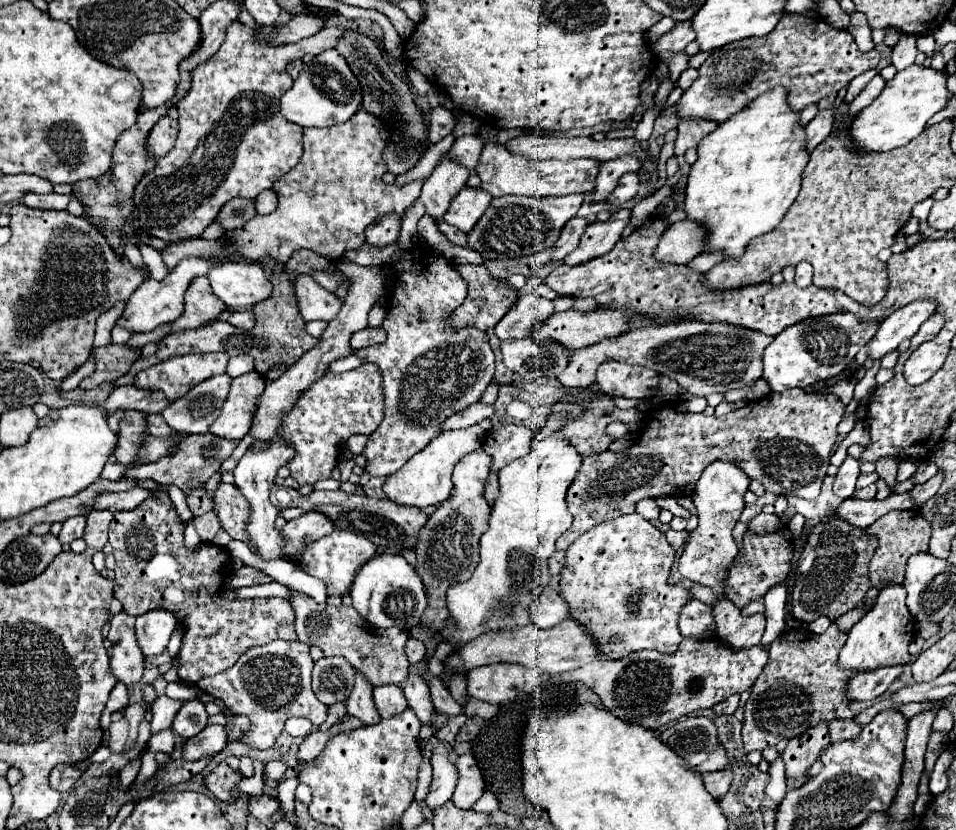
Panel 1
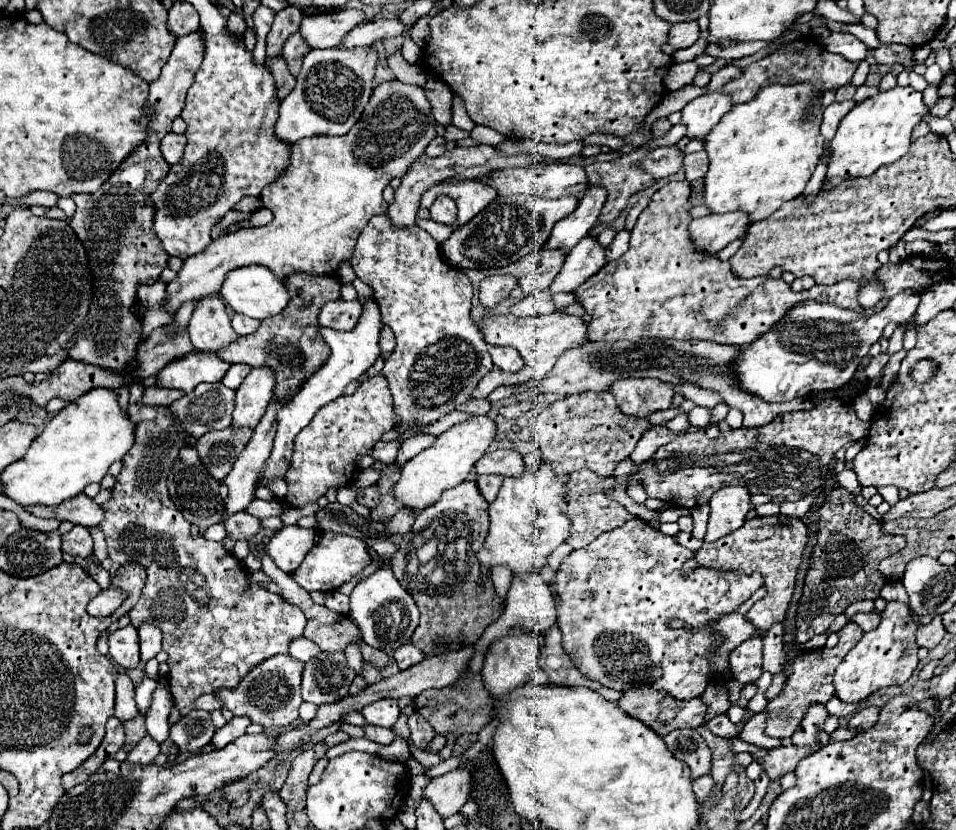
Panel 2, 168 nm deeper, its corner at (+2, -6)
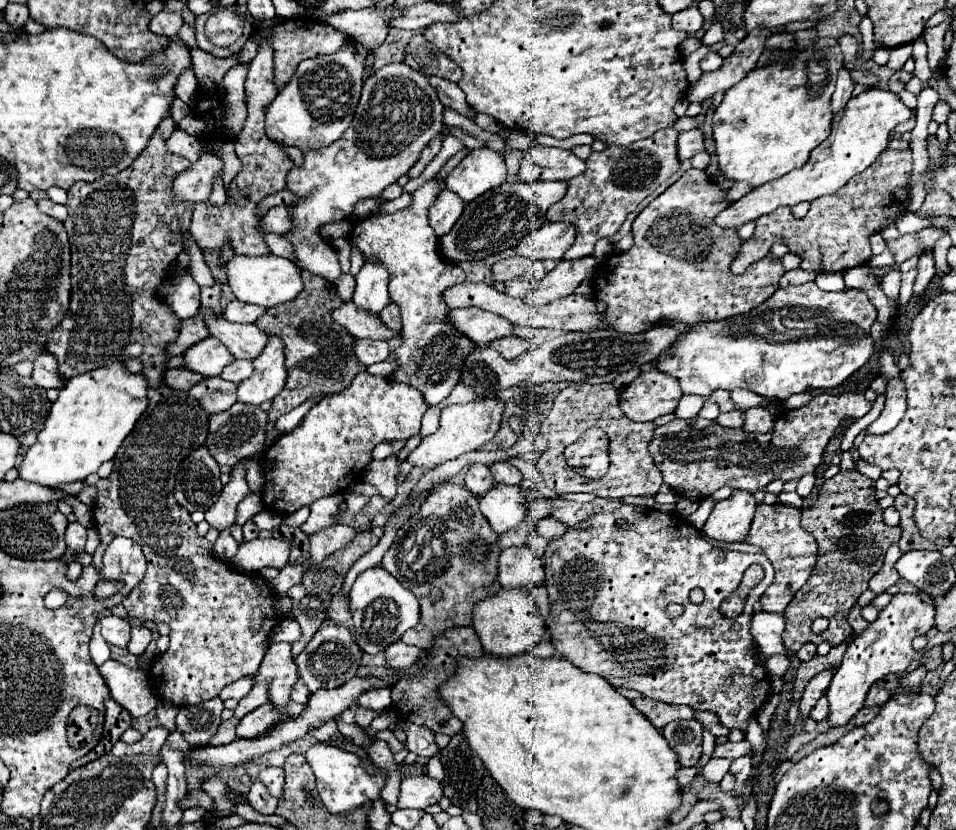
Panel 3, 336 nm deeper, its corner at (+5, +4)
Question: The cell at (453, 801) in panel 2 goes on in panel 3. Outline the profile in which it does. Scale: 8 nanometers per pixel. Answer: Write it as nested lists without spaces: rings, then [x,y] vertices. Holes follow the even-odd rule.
[[[429,775],[411,777],[401,781],[401,795],[399,795],[399,809],[411,807],[411,809],[427,809],[431,805],[437,805],[443,797],[443,787],[437,779]]]

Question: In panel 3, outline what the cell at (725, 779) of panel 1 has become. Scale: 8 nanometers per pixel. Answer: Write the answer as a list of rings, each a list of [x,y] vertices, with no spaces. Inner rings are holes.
[[[681,767],[681,769],[677,771],[677,781],[679,781],[681,787],[687,787],[687,785],[695,779],[695,775],[697,775],[697,767],[689,767],[689,769]]]

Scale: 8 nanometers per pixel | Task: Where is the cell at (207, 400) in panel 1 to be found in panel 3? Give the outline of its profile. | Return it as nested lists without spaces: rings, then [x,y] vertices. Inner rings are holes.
[[[205,377],[203,381],[199,381],[199,385],[193,385],[189,389],[189,395],[193,395],[201,409],[205,409],[209,415],[227,411],[235,401],[235,391],[237,385],[223,381],[221,377]]]

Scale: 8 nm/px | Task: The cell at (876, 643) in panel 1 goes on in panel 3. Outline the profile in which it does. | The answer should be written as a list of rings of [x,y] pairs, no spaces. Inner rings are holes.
[[[893,595],[891,603],[879,611],[879,617],[861,633],[857,635],[843,655],[843,663],[835,671],[831,685],[827,689],[829,699],[829,723],[831,727],[845,725],[865,703],[865,695],[869,687],[889,675],[889,673],[905,673],[915,657],[915,649],[911,641],[917,635],[925,635],[933,625],[935,609],[921,601],[919,595]]]

